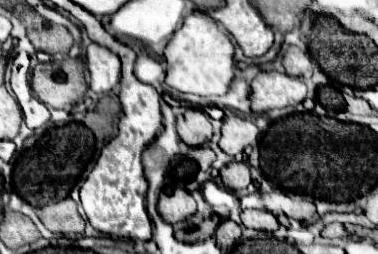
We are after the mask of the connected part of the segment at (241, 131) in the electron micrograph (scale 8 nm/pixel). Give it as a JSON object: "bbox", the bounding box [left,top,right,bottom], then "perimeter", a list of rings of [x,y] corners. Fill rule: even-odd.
{"bbox":[219,115,259,157],"perimeter":[[[231,115],[223,119],[223,131],[221,131],[221,139],[219,139],[219,147],[235,157],[239,153],[243,153],[259,135],[259,129],[255,127],[255,123],[247,117],[241,115]]]}

